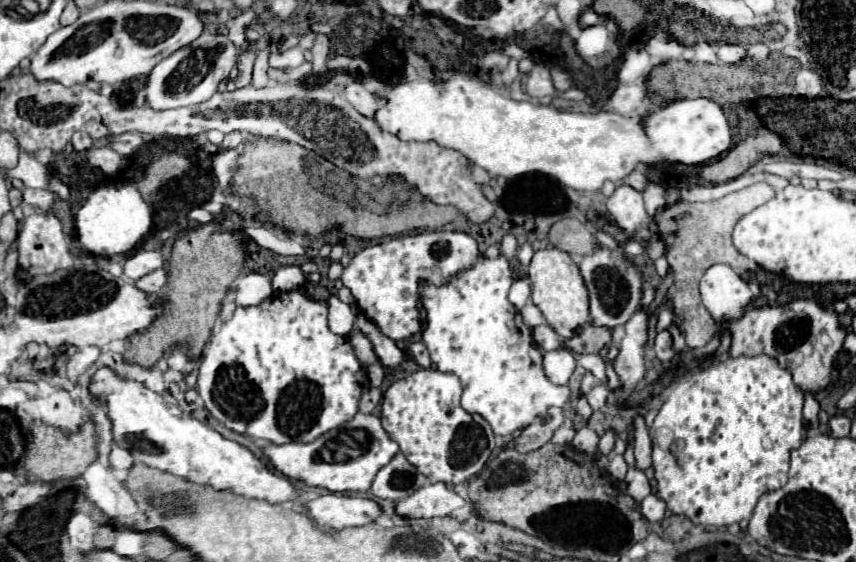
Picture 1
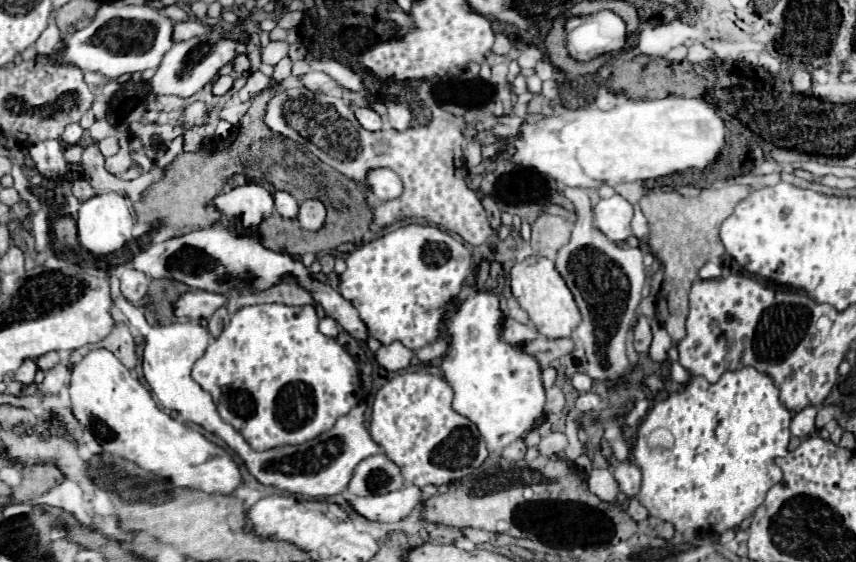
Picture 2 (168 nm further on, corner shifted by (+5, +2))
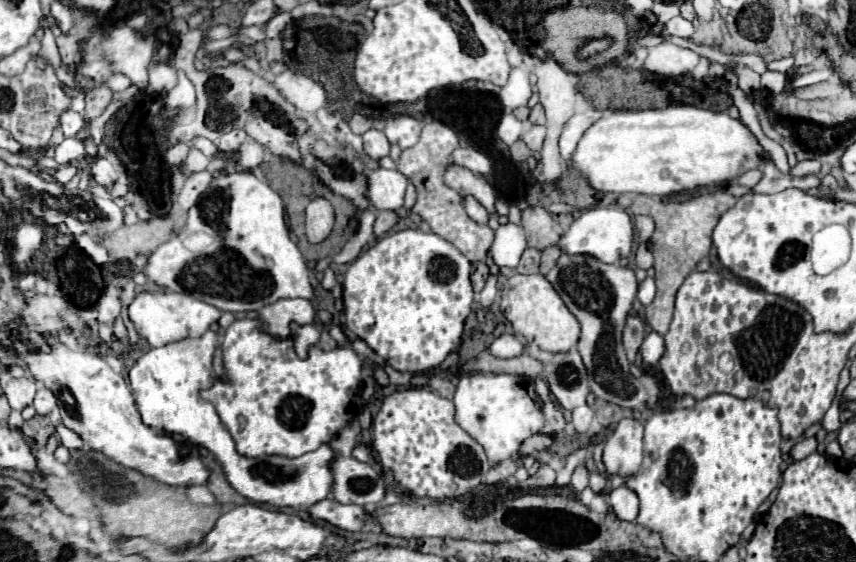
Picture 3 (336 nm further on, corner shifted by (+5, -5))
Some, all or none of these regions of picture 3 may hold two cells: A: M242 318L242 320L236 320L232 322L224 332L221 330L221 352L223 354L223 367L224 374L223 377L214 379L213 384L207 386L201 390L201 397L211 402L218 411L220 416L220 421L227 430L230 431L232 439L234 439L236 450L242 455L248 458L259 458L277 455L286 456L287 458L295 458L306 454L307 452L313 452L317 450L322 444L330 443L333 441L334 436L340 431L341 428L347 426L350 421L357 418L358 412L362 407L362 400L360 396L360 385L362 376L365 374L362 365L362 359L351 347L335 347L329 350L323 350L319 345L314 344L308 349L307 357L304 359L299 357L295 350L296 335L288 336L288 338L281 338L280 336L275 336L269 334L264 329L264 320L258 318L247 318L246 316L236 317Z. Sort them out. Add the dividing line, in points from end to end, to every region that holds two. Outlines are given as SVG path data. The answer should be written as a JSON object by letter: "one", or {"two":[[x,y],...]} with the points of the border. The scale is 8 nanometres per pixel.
{"A":"one"}

